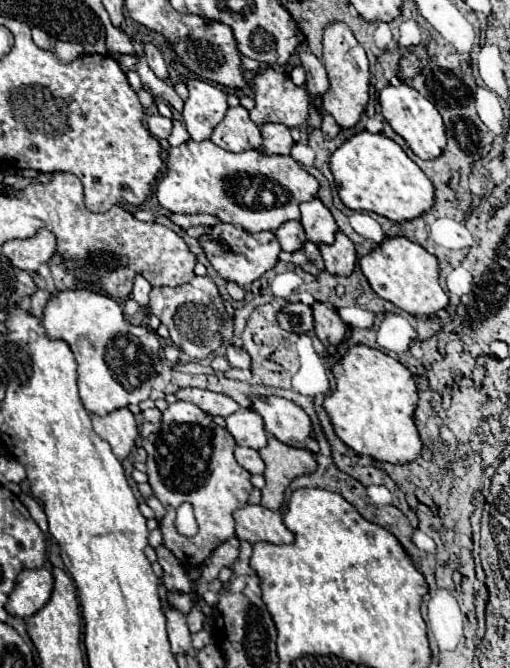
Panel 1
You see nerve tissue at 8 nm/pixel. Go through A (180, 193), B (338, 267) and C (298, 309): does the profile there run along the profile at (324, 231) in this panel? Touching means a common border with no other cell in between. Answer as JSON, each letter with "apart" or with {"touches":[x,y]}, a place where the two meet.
{"A":{"touches":[303,202]},"B":{"touches":[331,242]},"C":"apart"}

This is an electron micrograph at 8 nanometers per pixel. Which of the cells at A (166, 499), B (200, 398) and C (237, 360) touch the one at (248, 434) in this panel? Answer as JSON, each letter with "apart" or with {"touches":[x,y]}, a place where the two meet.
{"A":{"touches":[230,435]},"B":{"touches":[232,413]},"C":"apart"}

